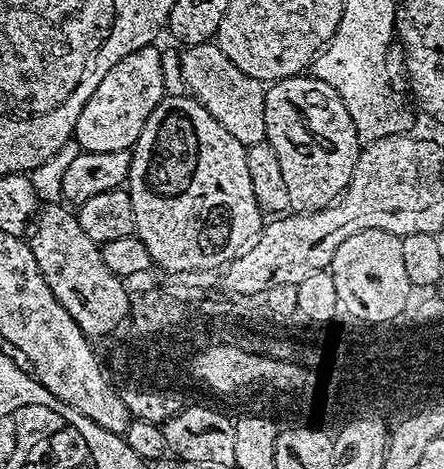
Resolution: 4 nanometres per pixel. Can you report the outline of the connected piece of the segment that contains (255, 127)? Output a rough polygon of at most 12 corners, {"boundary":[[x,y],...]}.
{"boundary":[[188,46],[180,74],[209,118],[252,144],[262,114],[215,48]]}

